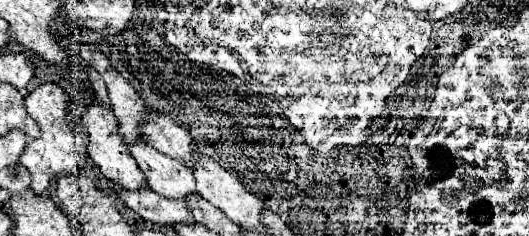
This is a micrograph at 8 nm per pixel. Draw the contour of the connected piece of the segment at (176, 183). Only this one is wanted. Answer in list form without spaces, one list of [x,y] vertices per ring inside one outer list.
[[[148,144],[128,146],[130,154],[136,158],[138,166],[148,176],[148,186],[168,200],[182,200],[190,194],[196,194],[196,178],[192,170]]]

